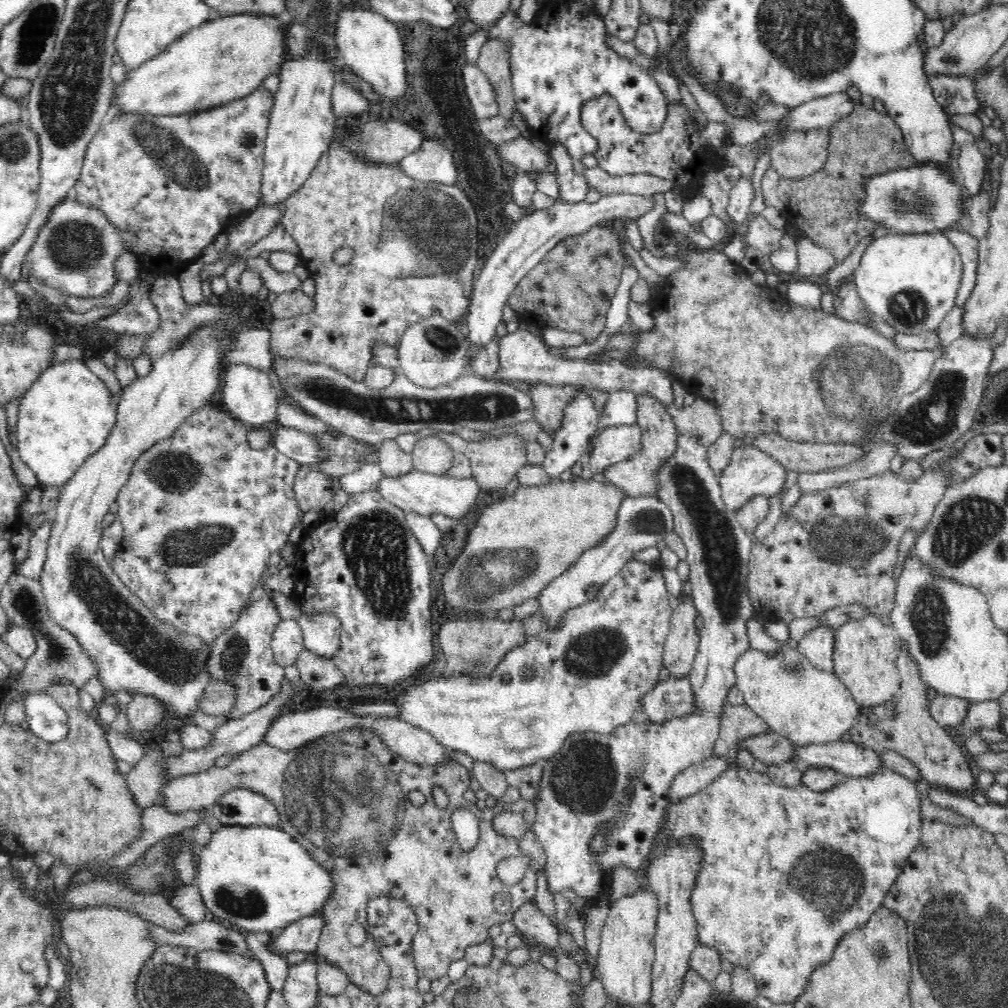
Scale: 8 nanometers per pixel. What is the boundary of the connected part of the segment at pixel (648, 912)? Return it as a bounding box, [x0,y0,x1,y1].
[598,884,658,1006]

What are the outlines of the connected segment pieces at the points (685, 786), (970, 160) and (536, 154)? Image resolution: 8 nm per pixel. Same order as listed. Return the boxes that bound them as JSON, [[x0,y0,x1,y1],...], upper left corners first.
[[669,758,726,800],[951,126,985,194],[497,136,552,170]]

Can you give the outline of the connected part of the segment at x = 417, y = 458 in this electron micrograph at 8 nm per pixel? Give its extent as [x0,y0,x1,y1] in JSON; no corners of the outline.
[411,435,455,476]

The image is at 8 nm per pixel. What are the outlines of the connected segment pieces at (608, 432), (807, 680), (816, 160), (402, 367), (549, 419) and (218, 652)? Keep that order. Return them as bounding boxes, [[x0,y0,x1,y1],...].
[[589,422,642,473],[734,645,859,744],[770,130,827,179],[397,315,467,388],[523,381,591,436],[210,597,284,721]]

